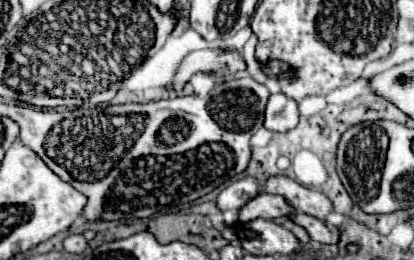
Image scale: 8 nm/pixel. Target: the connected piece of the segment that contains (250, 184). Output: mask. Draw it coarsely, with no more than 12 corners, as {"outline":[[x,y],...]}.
{"outline":[[252,176],[236,180],[218,196],[218,208],[242,208],[260,192]]}

